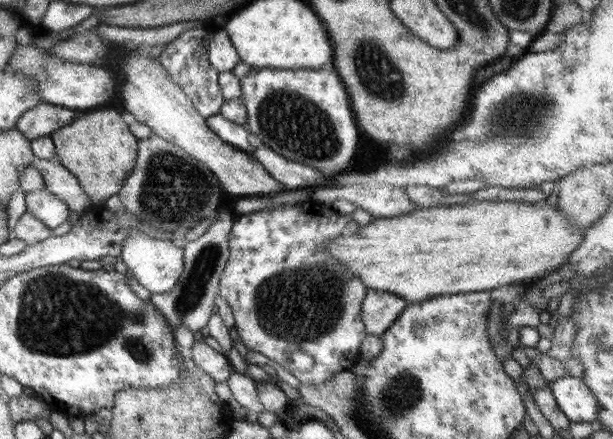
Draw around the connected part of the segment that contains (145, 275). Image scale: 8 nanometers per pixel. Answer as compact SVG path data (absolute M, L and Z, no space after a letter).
M132 230L125 235L120 257L134 272L134 278L138 280L138 283L151 293L170 291L177 284L185 268L182 248L179 248L172 240L153 238L140 230Z

